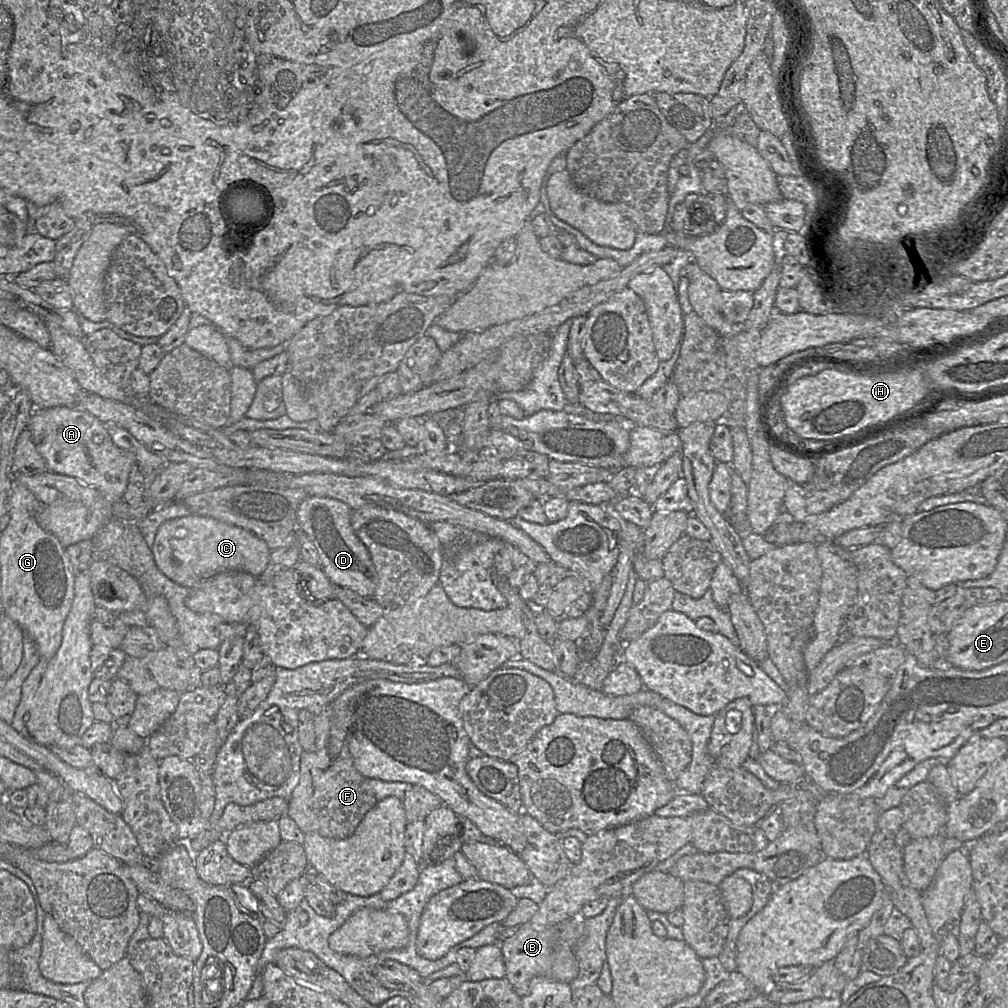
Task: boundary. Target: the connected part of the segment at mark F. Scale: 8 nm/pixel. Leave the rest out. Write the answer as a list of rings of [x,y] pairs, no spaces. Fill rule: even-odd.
[[[331,706],[314,717],[316,732],[316,749],[303,752],[300,761],[300,778],[288,800],[287,814],[294,820],[303,832],[317,832],[322,836],[334,839],[344,839],[351,836],[364,816],[378,802],[370,785],[370,778],[364,777],[355,767],[352,754],[341,730],[332,724]]]

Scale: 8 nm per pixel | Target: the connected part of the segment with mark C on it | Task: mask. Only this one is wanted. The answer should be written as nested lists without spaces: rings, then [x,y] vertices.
[[[189,514],[165,521],[158,529],[151,552],[158,569],[175,583],[194,589],[204,581],[226,570],[242,570],[259,577],[269,563],[271,550],[254,533],[241,527],[221,522],[209,516]]]

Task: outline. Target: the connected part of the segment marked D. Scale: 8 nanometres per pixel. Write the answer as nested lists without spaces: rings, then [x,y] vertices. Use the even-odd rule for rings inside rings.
[[[307,496],[297,511],[297,529],[315,545],[320,568],[335,585],[373,598],[375,591],[374,565],[367,547],[351,526],[353,510],[346,503],[329,497]]]

